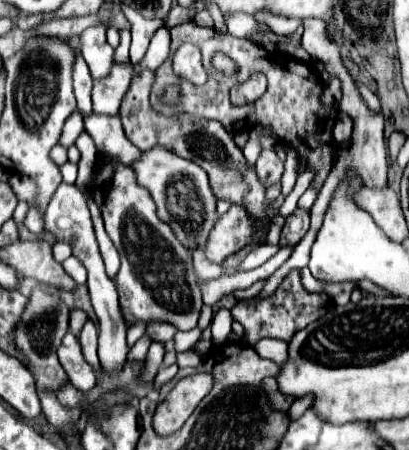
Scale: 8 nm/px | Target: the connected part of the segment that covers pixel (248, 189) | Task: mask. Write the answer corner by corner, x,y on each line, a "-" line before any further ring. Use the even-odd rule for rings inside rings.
143,71
137,79
133,79
133,83
131,83
123,103
121,103
121,111
119,111
125,135
141,151
147,151
155,145
163,145
169,151
175,151
177,155
187,157
193,163
201,165
209,173
209,181
211,181
211,189
213,189
215,197
219,201
223,199
223,201
229,201
231,205
243,207
251,215
251,219
255,219
255,239
253,239
253,243
245,245
241,251
237,251
233,257
225,259
225,263
223,263
223,267
227,267
227,269
237,267
251,249
265,243
267,223
269,223
269,213
267,213
267,203
265,203
265,185
259,181
255,167
245,161
241,149
235,145
233,137
225,131
225,127
219,121
187,119
185,115
163,117
163,115
155,113
149,105
151,83
153,83
151,71

